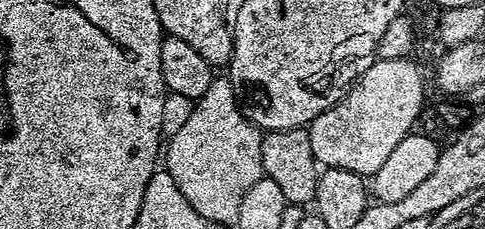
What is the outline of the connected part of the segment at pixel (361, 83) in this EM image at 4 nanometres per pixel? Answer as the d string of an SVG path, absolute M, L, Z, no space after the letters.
M413 60L370 61L349 91L327 112L309 123L311 152L322 167L372 176L383 168L395 144L418 125L426 105L424 102L425 82Z

